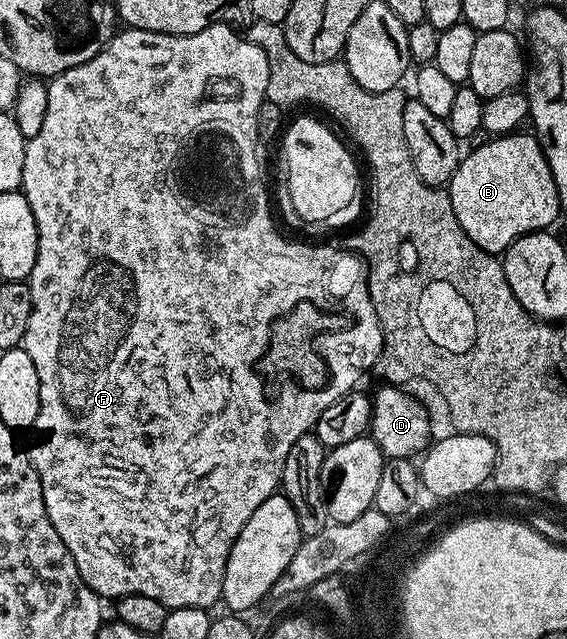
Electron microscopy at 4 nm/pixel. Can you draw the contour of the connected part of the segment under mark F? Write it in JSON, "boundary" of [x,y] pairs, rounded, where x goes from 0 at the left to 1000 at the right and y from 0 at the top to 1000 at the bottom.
{"boundary":[[[376,34],[376,36],[374,36],[374,38],[370,38],[370,41],[367,41],[367,42],[365,42],[365,44],[363,44],[363,45],[362,45],[362,47],[354,47],[354,49],[353,49],[353,50],[349,50],[349,52],[347,52],[347,53],[340,53],[340,55],[339,55],[339,56],[300,56],[300,55],[298,55],[298,53],[284,53],[284,52],[282,52],[282,50],[265,50],[265,49],[263,49],[263,47],[249,47],[249,45],[247,45],[247,44],[224,44],[224,45],[222,45],[222,47],[210,47],[210,49],[205,49],[205,52],[203,52],[203,58],[201,58],[201,59],[199,59],[199,61],[198,61],[198,63],[194,63],[194,64],[192,64],[192,66],[190,66],[190,67],[189,67],[189,69],[187,69],[187,72],[185,72],[185,74],[182,74],[182,75],[180,75],[180,77],[178,77],[178,80],[175,80],[175,81],[173,81],[173,83],[171,83],[171,86],[168,86],[168,88],[166,88],[166,89],[164,89],[164,91],[157,91],[157,97],[143,97],[143,103],[129,103],[129,105],[127,105],[127,106],[123,106],[123,108],[122,108],[122,110],[115,110],[115,111],[113,111],[113,113],[111,113],[111,114],[109,114],[109,116],[106,116],[106,119],[93,119],[93,121],[88,121],[88,125],[86,125],[86,130],[85,130],[85,131],[83,131],[83,146],[85,146],[85,147],[86,147],[86,166],[79,166],[79,191],[78,191],[78,192],[76,192],[76,194],[74,194],[74,197],[72,197],[72,203],[65,203],[65,210],[58,210],[58,211],[56,211],[56,213],[53,213],[53,216],[51,216],[51,218],[49,218],[49,219],[48,219],[48,233],[46,233],[46,235],[44,235],[44,266],[42,266],[42,268],[41,268],[41,286],[39,286],[39,290],[37,290],[37,299],[39,299],[39,304],[41,304],[41,307],[42,307],[42,310],[46,310],[46,311],[48,311],[48,315],[49,315],[49,316],[51,316],[51,329],[58,329],[58,341],[60,341],[60,343],[62,343],[62,346],[63,346],[63,347],[65,347],[65,366],[67,366],[67,368],[69,368],[69,390],[67,390],[67,391],[65,391],[65,410],[63,410],[63,412],[62,412],[62,415],[60,415],[60,416],[58,416],[58,423],[56,423],[56,424],[55,424],[55,429],[53,429],[53,433],[51,433],[51,443],[53,443],[53,446],[55,446],[55,471],[56,471],[56,473],[58,473],[58,485],[56,485],[56,487],[55,487],[55,490],[53,490],[53,491],[51,491],[51,510],[49,510],[49,512],[48,512],[48,515],[46,515],[46,516],[44,516],[44,529],[42,529],[42,531],[41,531],[41,535],[39,535],[39,540],[37,540],[37,541],[39,541],[39,543],[41,543],[41,545],[42,545],[42,546],[44,546],[44,549],[48,549],[48,552],[49,552],[49,554],[51,554],[51,560],[58,560],[58,573],[65,573],[65,592],[67,592],[67,593],[69,593],[69,596],[71,596],[71,598],[72,598],[72,635],[71,635],[71,637],[69,637],[69,646],[67,646],[67,648],[65,648],[65,660],[63,660],[63,662],[62,662],[62,668],[60,668],[60,671],[58,671],[58,676],[60,676],[60,681],[62,681],[62,679],[65,679],[65,681],[69,681],[69,684],[65,684],[65,685],[63,685],[63,689],[62,689],[62,696],[58,696],[58,698],[56,698],[56,701],[51,701],[51,712],[53,712],[53,715],[55,715],[55,721],[56,721],[56,723],[58,723],[58,729],[60,729],[60,731],[62,731],[62,734],[63,734],[63,736],[65,736],[65,742],[67,742],[67,743],[69,743],[69,746],[71,746],[71,748],[72,748],[72,767],[74,767],[74,768],[76,768],[76,778],[78,778],[78,779],[79,779],[79,798],[81,798],[81,800],[83,800],[83,803],[85,803],[85,804],[86,804],[86,817],[93,817],[93,829],[101,829],[101,836],[108,836],[108,848],[115,848],[115,854],[116,854],[116,856],[118,856],[118,859],[120,859],[120,861],[122,861],[122,867],[129,867],[129,879],[136,879],[136,892],[143,892],[143,905],[145,905],[145,906],[146,906],[146,909],[148,909],[148,911],[152,911],[152,912],[153,912],[153,914],[155,914],[155,917],[157,917],[157,919],[159,919],[159,920],[160,920],[160,922],[162,922],[162,923],[166,923],[166,925],[168,925],[168,928],[171,928],[171,930],[173,930],[173,933],[175,933],[175,934],[178,934],[178,936],[190,936],[190,934],[189,934],[189,933],[196,933],[196,934],[194,934],[194,936],[208,936],[208,934],[213,934],[213,933],[233,933],[233,931],[235,931],[235,930],[256,930],[256,936],[277,936],[277,942],[284,942],[284,944],[286,944],[286,945],[287,945],[287,947],[291,947],[291,950],[293,950],[293,951],[295,951],[295,953],[298,953],[298,955],[300,955],[300,953],[305,953],[305,951],[363,951],[363,953],[370,953],[370,951],[372,951],[372,950],[374,950],[374,947],[372,947],[372,944],[376,944],[376,942],[377,942],[377,939],[381,939],[381,941],[384,941],[384,939],[386,939],[386,937],[388,937],[388,934],[392,934],[392,931],[393,931],[393,906],[395,906],[395,905],[397,905],[397,886],[399,886],[399,884],[400,884],[400,875],[402,875],[402,873],[404,873],[404,867],[406,867],[406,865],[407,865],[407,862],[409,862],[409,861],[411,861],[411,848],[418,848],[418,842],[420,842],[420,840],[422,840],[422,837],[423,837],[423,836],[425,836],[425,829],[427,829],[427,828],[429,828],[429,825],[430,825],[430,823],[432,823],[432,817],[439,817],[439,811],[441,811],[441,809],[443,809],[443,808],[444,808],[444,806],[446,806],[446,798],[453,798],[453,792],[460,792],[460,786],[467,786],[467,779],[474,779],[474,778],[476,778],[476,776],[483,776],[483,775],[487,775],[487,770],[489,770],[489,765],[490,765],[490,764],[492,764],[492,762],[494,762],[494,757],[496,757],[496,753],[497,753],[497,750],[499,750],[499,737],[501,737],[501,736],[503,736],[503,717],[510,717],[510,704],[517,704],[517,692],[524,692],[524,685],[531,685],[531,684],[533,684],[533,682],[538,682],[538,681],[543,681],[543,678],[547,678],[547,676],[549,676],[549,674],[550,674],[550,671],[554,671],[554,668],[556,668],[556,662],[557,662],[557,660],[559,660],[559,654],[566,654],[566,642],[573,642],[573,640],[577,640],[577,638],[578,638],[578,635],[587,635],[587,629],[594,629],[594,623],[601,623],[601,621],[603,621],[603,620],[607,620],[607,617],[608,617],[608,615],[610,615],[610,613],[616,613],[616,612],[621,612],[621,609],[624,609],[624,607],[626,607],[626,606],[628,606],[628,603],[631,603],[631,601],[626,601],[626,599],[630,599],[630,598],[631,598],[631,595],[633,595],[633,593],[637,593],[637,592],[638,592],[638,588],[640,588],[640,581],[644,581],[644,579],[646,579],[646,576],[654,576],[654,574],[658,574],[658,573],[660,573],[660,570],[661,570],[661,574],[663,574],[663,570],[665,570],[665,565],[667,565],[667,563],[668,563],[668,562],[670,562],[670,559],[674,559],[674,554],[675,554],[675,518],[674,518],[674,516],[672,516],[672,510],[670,510],[670,509],[668,509],[668,499],[667,499],[667,498],[665,498],[665,485],[663,485],[663,484],[661,484],[661,480],[660,480],[660,479],[658,479],[658,473],[656,473],[656,471],[654,471],[654,462],[653,462],[653,460],[651,460],[651,448],[649,448],[649,446],[647,446],[647,416],[646,416],[646,413],[642,413],[642,412],[640,412],[640,402],[638,402],[638,401],[635,401],[635,399],[631,399],[631,397],[628,397],[628,396],[626,396],[626,394],[624,394],[624,393],[619,393],[619,391],[614,391],[614,394],[610,394],[610,391],[608,391],[608,390],[605,390],[605,388],[582,388],[582,385],[580,385],[580,383],[577,383],[577,382],[526,382],[526,379],[524,379],[524,377],[520,377],[520,376],[504,376],[504,372],[503,372],[503,371],[499,371],[499,369],[497,369],[497,366],[496,366],[496,365],[492,365],[492,363],[490,363],[490,360],[489,360],[489,358],[485,358],[485,344],[483,344],[483,341],[481,341],[481,340],[478,340],[478,313],[476,313],[476,310],[474,310],[474,308],[471,308],[471,288],[469,288],[469,285],[467,285],[467,283],[464,283],[464,263],[462,263],[462,260],[460,260],[460,258],[457,258],[457,243],[460,243],[460,233],[459,233],[459,228],[457,228],[457,174],[459,174],[459,172],[460,172],[460,166],[462,166],[462,164],[464,164],[464,161],[467,161],[467,158],[469,158],[469,156],[471,156],[471,155],[473,155],[473,152],[471,152],[471,136],[473,136],[473,135],[474,135],[474,91],[473,91],[473,89],[471,89],[471,86],[469,86],[469,85],[467,85],[467,78],[460,78],[460,72],[453,72],[453,70],[451,70],[451,69],[448,69],[448,67],[446,67],[446,66],[444,66],[444,63],[439,63],[439,61],[436,61],[436,58],[434,58],[434,55],[429,55],[429,53],[423,53],[423,52],[422,52],[422,56],[420,56],[420,53],[418,53],[418,52],[414,52],[414,50],[413,50],[413,47],[411,47],[411,45],[407,45],[407,44],[406,44],[406,41],[404,41],[404,39],[400,39],[400,38],[386,38],[386,36],[388,36],[388,34]]]}

